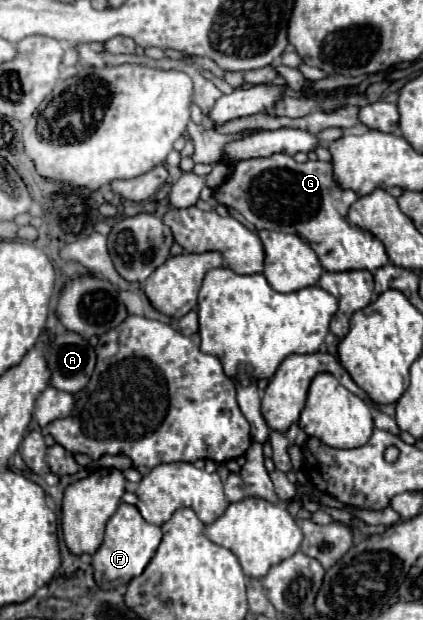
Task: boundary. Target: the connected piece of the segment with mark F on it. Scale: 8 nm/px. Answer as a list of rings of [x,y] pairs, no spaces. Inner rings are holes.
[[[120,503],[116,515],[106,525],[106,535],[100,549],[92,555],[94,567],[94,581],[100,589],[116,589],[120,583],[128,583],[130,579],[138,577],[148,561],[154,557],[158,545],[162,541],[162,531],[158,525],[146,523],[140,511],[134,505]]]

